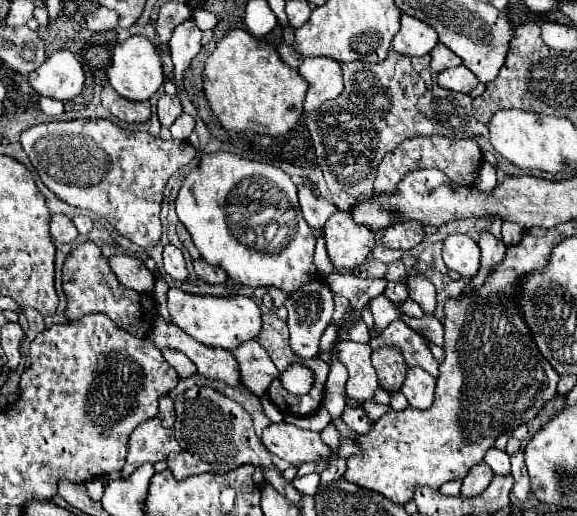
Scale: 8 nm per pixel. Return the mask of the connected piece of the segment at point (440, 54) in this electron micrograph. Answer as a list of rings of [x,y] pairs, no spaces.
[[[438,43],[436,49],[432,49],[432,63],[430,63],[432,71],[440,73],[440,71],[444,71],[446,67],[454,67],[454,65],[460,65],[460,63],[462,63],[462,61],[460,61],[446,45]]]

